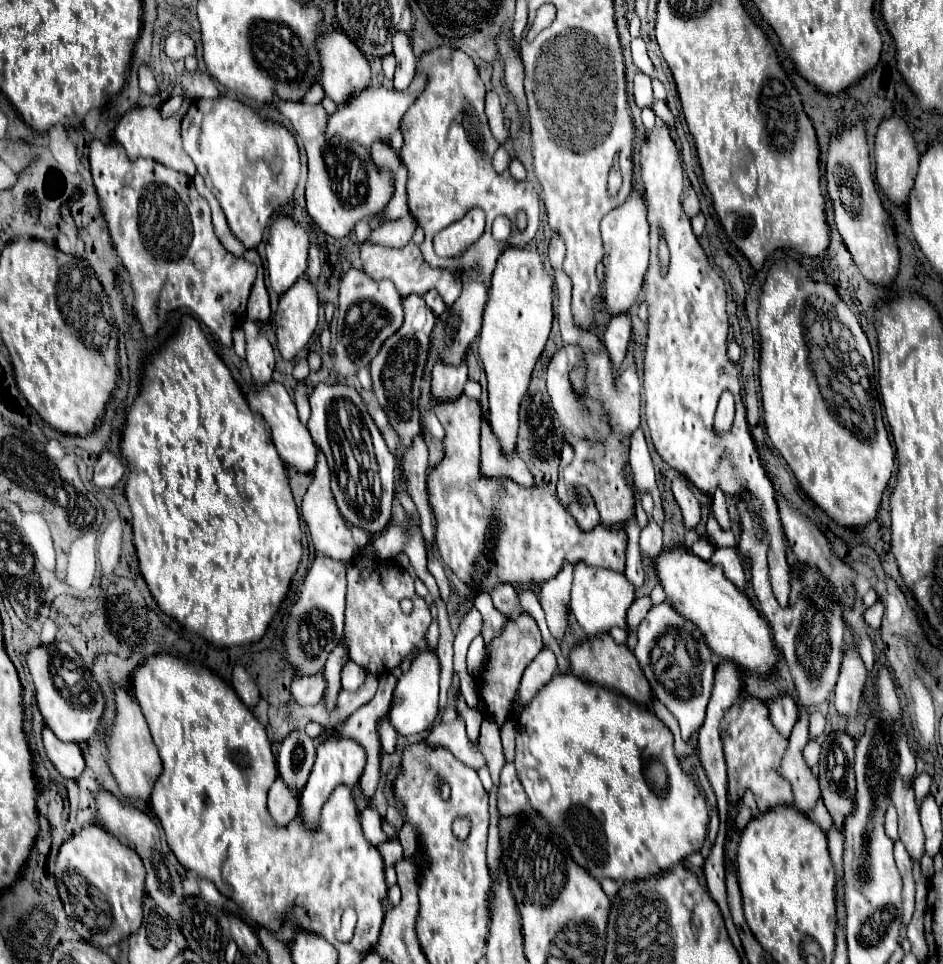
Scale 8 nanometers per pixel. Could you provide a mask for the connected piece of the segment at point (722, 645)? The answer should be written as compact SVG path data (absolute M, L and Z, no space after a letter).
M674 547L660 551L658 557L652 557L648 569L664 587L674 611L698 625L714 653L722 659L738 663L746 671L756 671L760 675L770 673L776 663L770 629L750 599L724 577L720 565L696 557L690 549Z

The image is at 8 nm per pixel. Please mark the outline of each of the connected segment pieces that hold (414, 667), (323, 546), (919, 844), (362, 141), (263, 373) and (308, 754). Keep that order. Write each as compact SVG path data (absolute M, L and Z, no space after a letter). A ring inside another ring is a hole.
M420 653L420 657L416 657L410 663L410 669L398 679L388 719L400 735L408 737L422 733L434 723L434 719L438 717L438 691L440 691L438 681L440 681L440 663L434 653Z
M322 451L318 453L318 461L316 461L316 469L314 469L312 477L314 479L312 479L312 483L310 483L310 487L308 487L306 495L304 495L304 501L302 501L302 517L304 517L304 523L308 525L308 531L310 531L310 537L312 537L312 545L316 549L316 555L338 559L338 561L350 561L356 555L358 545L354 543L350 527L346 525L346 521L340 515L340 511L336 507L336 501L332 497L332 491L330 491L330 471L328 471L326 457L324 457Z
M896 781L896 793L892 793L892 801L898 809L898 825L900 825L900 839L904 841L910 857L920 863L924 857L924 833L918 817L918 805L914 801L914 791L900 789L900 781Z
M416 75L414 81L410 83L410 87L406 91L388 91L384 87L378 87L378 89L368 87L364 91L352 93L352 97L348 99L348 103L344 103L344 105L338 107L338 111L334 113L336 117L330 115L325 132L326 139L329 140L334 135L338 135L338 137L350 143L362 145L368 151L372 149L374 141L390 143L390 139L396 133L396 129L400 127L400 121L406 115L408 107L424 91L424 85L426 85L426 79L422 75ZM346 117L348 117L348 129L346 129Z
M247 319L241 326L246 339L246 361L252 371L252 377L256 383L268 383L272 381L272 373L276 367L274 361L274 349L268 343L266 335L260 333L259 327L254 321Z
M296 731L282 741L278 751L278 771L284 783L298 793L304 791L308 783L308 773L312 771L316 759L316 741L304 731Z

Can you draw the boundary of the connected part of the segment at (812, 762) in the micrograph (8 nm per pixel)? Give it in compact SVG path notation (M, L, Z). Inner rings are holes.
M810 741L804 749L804 757L806 757L806 763L808 767L816 767L818 765L818 757L820 757L820 745L816 741Z

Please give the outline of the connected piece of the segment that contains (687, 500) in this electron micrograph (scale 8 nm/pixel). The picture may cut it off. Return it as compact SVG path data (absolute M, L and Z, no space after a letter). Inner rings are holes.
M676 477L672 481L672 493L676 497L676 503L680 505L682 509L682 515L684 515L684 525L686 529L694 529L700 521L700 503L692 491L692 487L688 485L686 479L682 477Z

